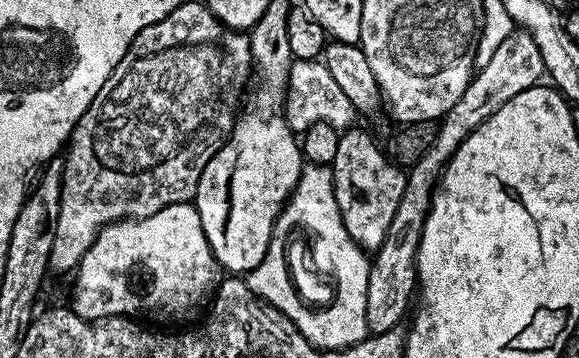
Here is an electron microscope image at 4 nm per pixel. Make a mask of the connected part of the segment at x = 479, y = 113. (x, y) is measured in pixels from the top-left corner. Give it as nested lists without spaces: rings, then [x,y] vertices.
[[[514,31],[496,48],[488,64],[470,76],[462,98],[440,119],[431,147],[408,170],[403,199],[399,199],[399,207],[395,207],[395,219],[391,219],[391,227],[387,227],[383,243],[371,257],[367,279],[367,327],[370,334],[398,328],[402,324],[400,321],[404,322],[410,312],[417,285],[419,239],[423,235],[423,223],[429,214],[434,188],[444,174],[445,164],[453,158],[463,139],[467,139],[467,135],[471,135],[471,131],[475,131],[488,117],[495,115],[507,99],[515,99],[515,95],[527,91],[545,76],[545,64],[533,36],[524,31]]]

